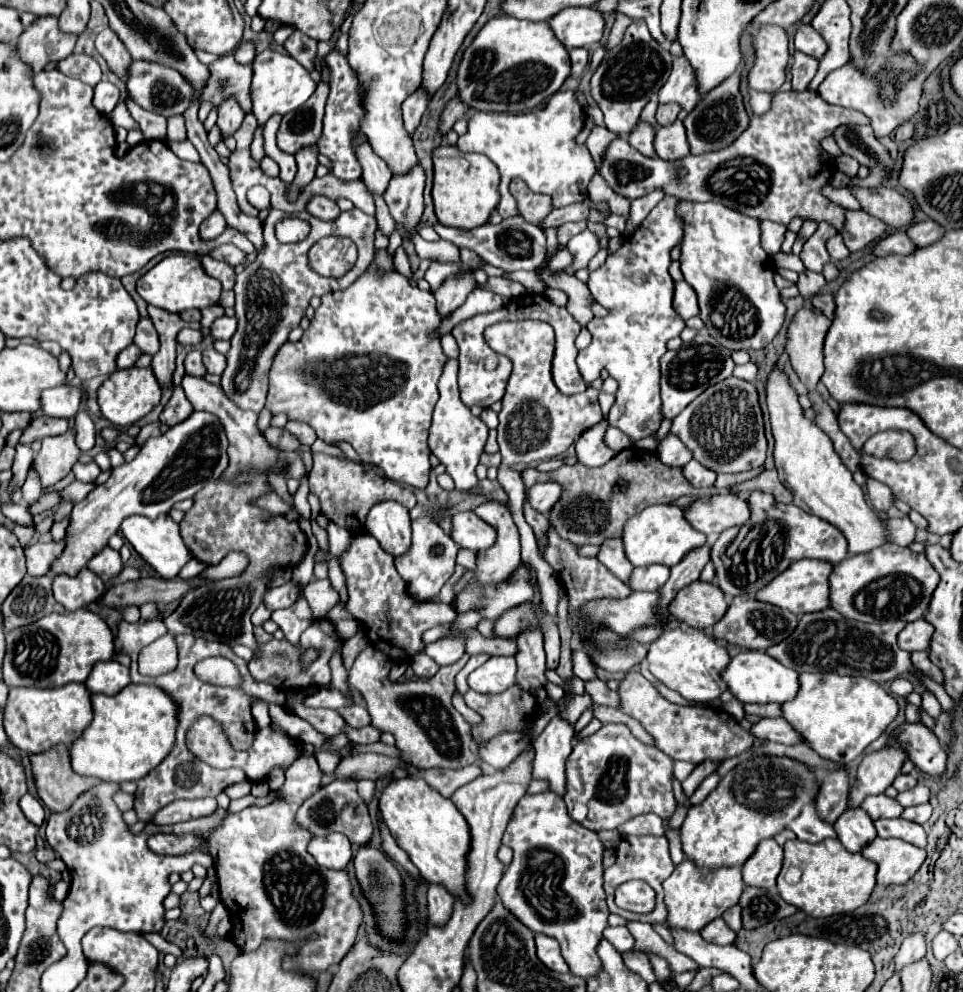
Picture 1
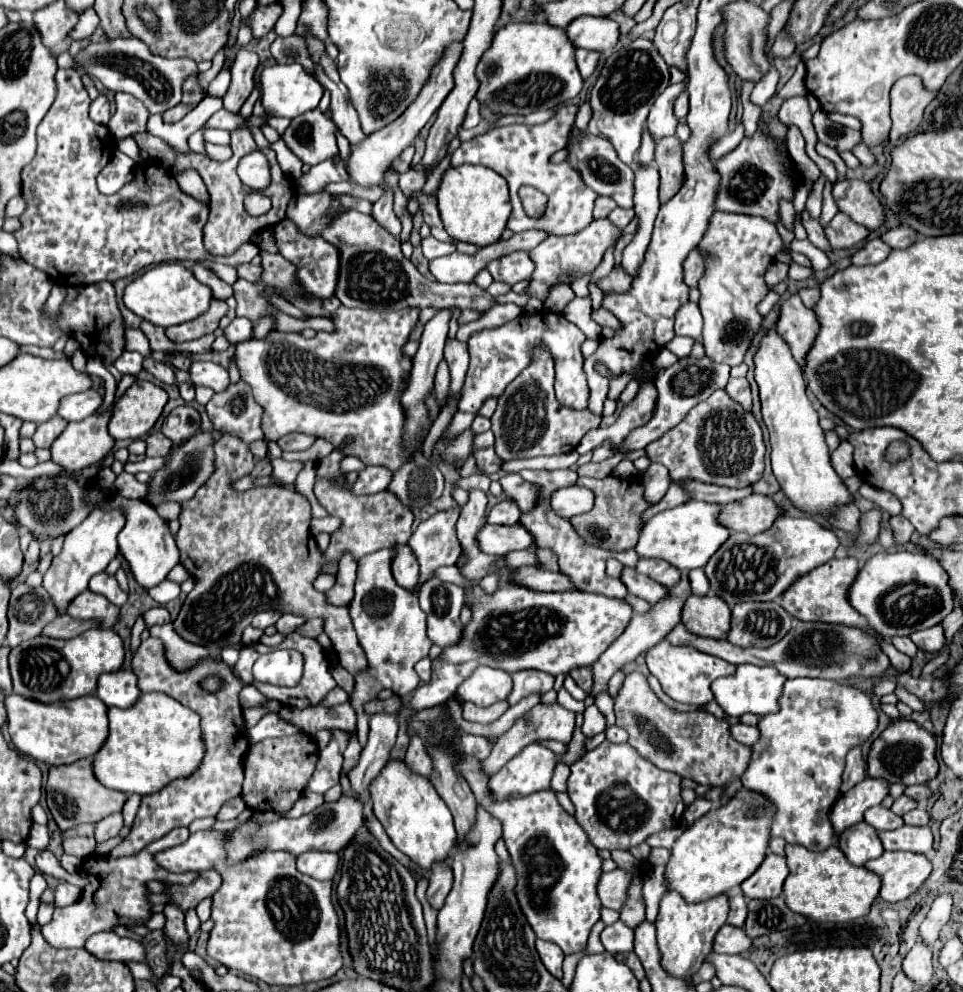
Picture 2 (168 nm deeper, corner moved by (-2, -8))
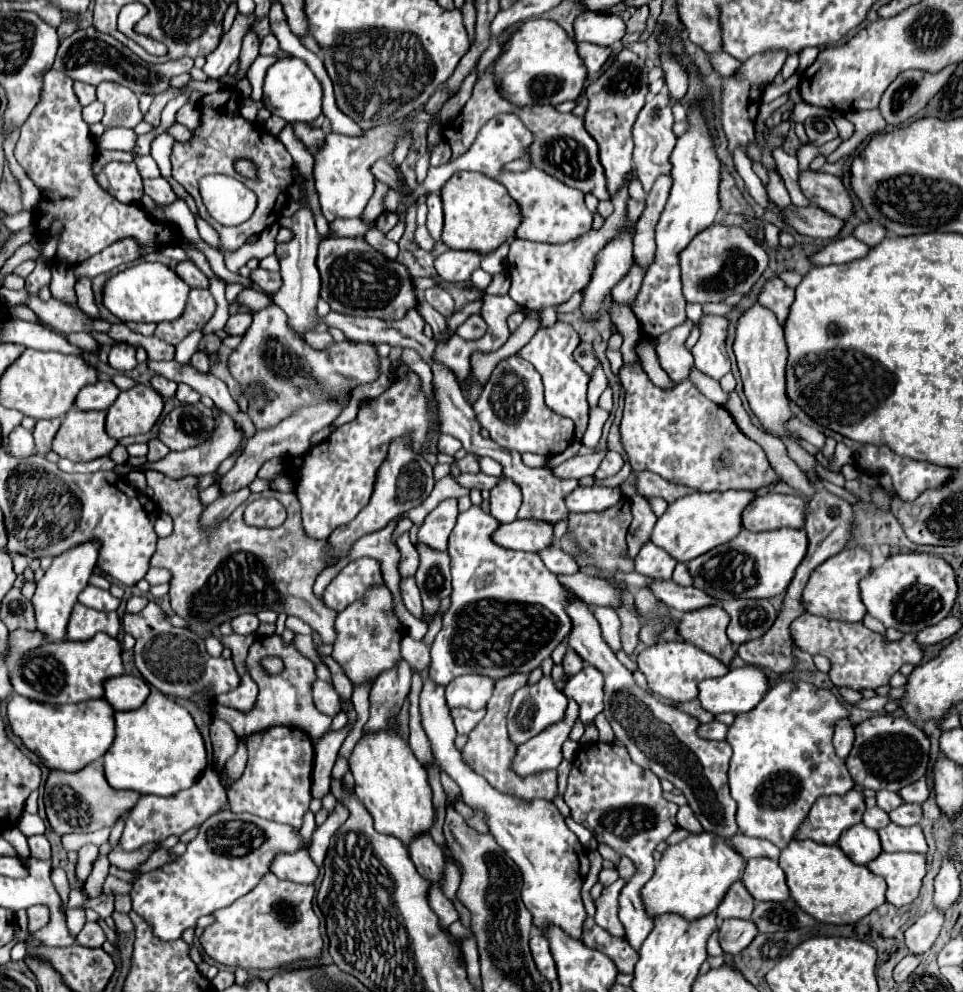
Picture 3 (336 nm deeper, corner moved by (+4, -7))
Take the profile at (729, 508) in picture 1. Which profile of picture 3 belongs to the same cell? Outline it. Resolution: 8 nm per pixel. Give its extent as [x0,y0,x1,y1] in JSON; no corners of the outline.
[742,494,806,532]

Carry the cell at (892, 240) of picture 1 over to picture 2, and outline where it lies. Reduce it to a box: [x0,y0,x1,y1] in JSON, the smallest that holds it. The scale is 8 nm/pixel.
[850,239,892,265]

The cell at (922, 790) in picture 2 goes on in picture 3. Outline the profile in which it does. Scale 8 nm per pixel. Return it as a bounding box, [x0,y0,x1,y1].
[898,778,930,804]

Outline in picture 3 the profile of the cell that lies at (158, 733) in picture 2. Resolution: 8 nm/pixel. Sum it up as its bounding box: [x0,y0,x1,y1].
[104,690,206,796]

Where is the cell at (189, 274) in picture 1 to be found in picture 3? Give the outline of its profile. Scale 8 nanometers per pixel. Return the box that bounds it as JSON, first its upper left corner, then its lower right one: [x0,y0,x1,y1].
[104,262,190,322]

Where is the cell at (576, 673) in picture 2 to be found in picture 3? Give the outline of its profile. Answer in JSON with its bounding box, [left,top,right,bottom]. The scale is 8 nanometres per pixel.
[562,648,584,676]

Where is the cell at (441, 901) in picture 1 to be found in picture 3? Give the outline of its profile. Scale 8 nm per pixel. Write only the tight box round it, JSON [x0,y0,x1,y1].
[410,834,444,884]

